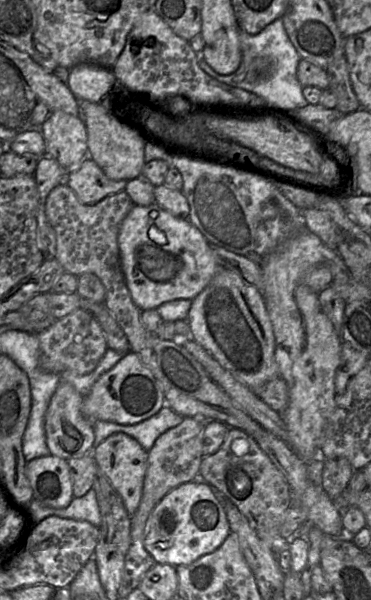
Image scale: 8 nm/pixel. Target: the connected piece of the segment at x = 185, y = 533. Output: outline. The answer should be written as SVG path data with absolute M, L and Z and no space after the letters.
M203 480L184 483L171 490L150 513L144 547L156 564L189 565L217 550L231 533L224 508L213 488Z

